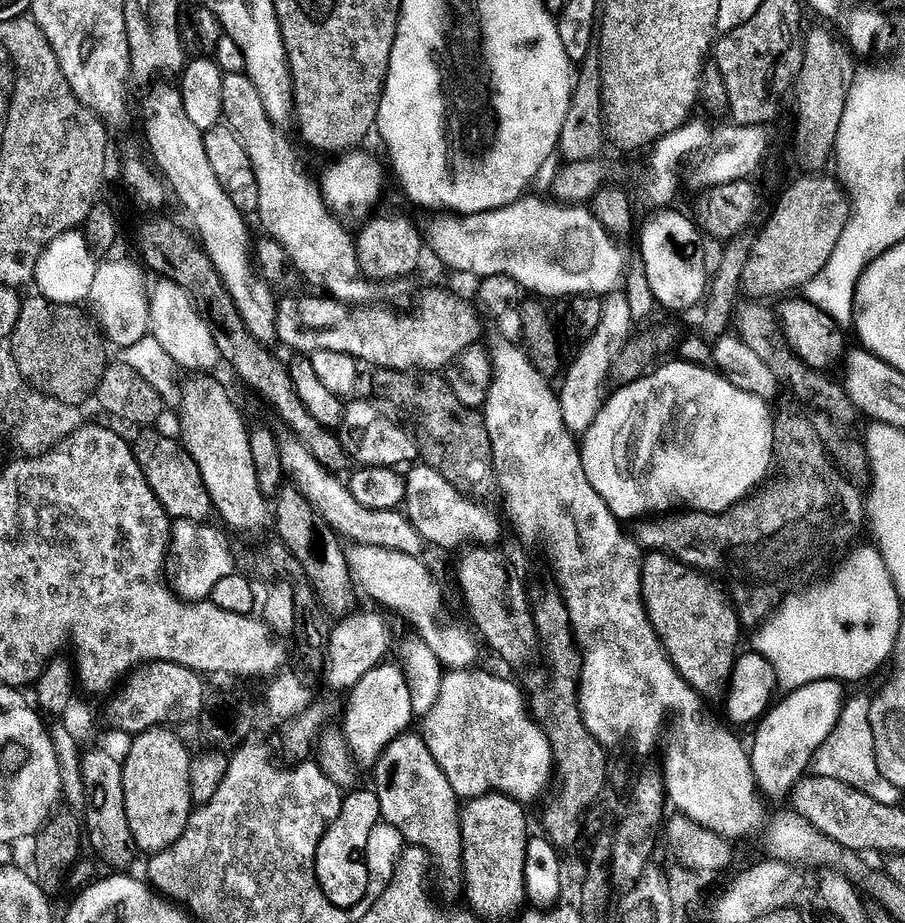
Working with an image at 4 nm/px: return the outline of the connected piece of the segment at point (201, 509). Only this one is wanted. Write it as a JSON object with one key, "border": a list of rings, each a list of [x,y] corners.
{"border":[[[144,432],[134,440],[134,451],[136,460],[144,471],[146,482],[169,517],[177,521],[204,522],[208,520],[208,515],[213,515],[212,500],[208,497],[208,491],[204,489],[196,463],[179,439],[171,440],[160,432]]]}

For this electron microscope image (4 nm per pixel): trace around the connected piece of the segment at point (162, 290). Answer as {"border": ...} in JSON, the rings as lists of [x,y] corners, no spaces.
{"border":[[[168,278],[160,281],[156,286],[153,285],[149,304],[149,333],[164,348],[174,363],[180,366],[181,364],[202,366],[213,360],[214,350],[216,351],[215,337],[211,325],[201,316],[191,293],[188,293],[175,279]]]}

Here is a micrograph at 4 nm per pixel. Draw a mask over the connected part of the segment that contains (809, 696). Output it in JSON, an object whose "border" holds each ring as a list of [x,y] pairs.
{"border":[[[820,679],[791,691],[788,698],[780,704],[775,703],[762,716],[750,743],[749,761],[756,783],[765,797],[789,795],[797,781],[809,771],[817,750],[839,724],[846,702],[844,688],[841,681]]]}

